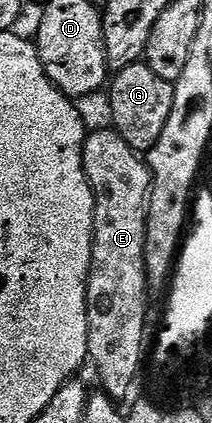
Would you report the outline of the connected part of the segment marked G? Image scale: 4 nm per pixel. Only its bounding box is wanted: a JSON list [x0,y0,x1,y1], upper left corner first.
[110,63,174,151]

